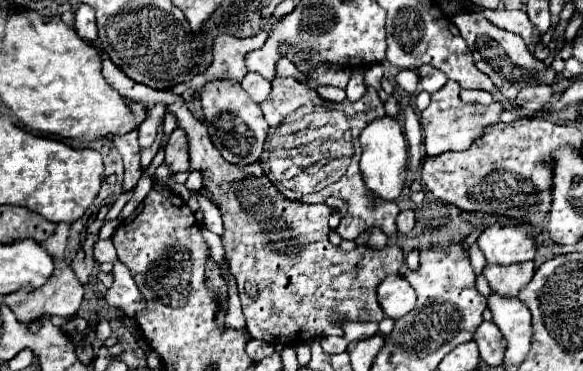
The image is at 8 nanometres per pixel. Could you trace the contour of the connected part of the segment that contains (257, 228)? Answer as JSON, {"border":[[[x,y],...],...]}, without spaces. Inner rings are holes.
{"border":[[[101,51],[101,65],[103,65],[103,77],[107,83],[121,93],[123,99],[129,99],[131,103],[139,103],[141,107],[149,109],[155,103],[165,103],[167,111],[175,115],[177,127],[181,127],[187,133],[189,139],[189,165],[193,171],[203,173],[203,189],[213,197],[213,203],[219,207],[223,215],[223,249],[225,257],[229,261],[231,275],[237,281],[239,297],[243,303],[243,313],[247,321],[247,331],[251,339],[265,341],[269,345],[301,345],[311,343],[315,339],[327,337],[327,335],[339,335],[343,337],[343,325],[333,323],[331,313],[341,315],[347,321],[375,321],[379,323],[385,313],[381,305],[377,303],[377,285],[391,273],[399,273],[403,265],[403,251],[399,247],[385,247],[385,249],[371,249],[371,247],[355,247],[353,251],[343,251],[341,247],[331,245],[329,241],[329,225],[327,217],[331,213],[331,207],[327,205],[309,205],[301,201],[291,201],[283,193],[275,189],[275,185],[267,179],[265,171],[259,163],[251,163],[245,167],[227,163],[223,155],[217,151],[217,147],[211,143],[211,137],[207,133],[207,127],[203,121],[193,117],[193,113],[187,109],[187,103],[181,95],[175,95],[171,91],[155,91],[147,85],[135,83],[129,79],[123,71],[119,71],[113,61]],[[255,281],[257,283],[257,297],[249,297],[245,293],[245,283]]]}

